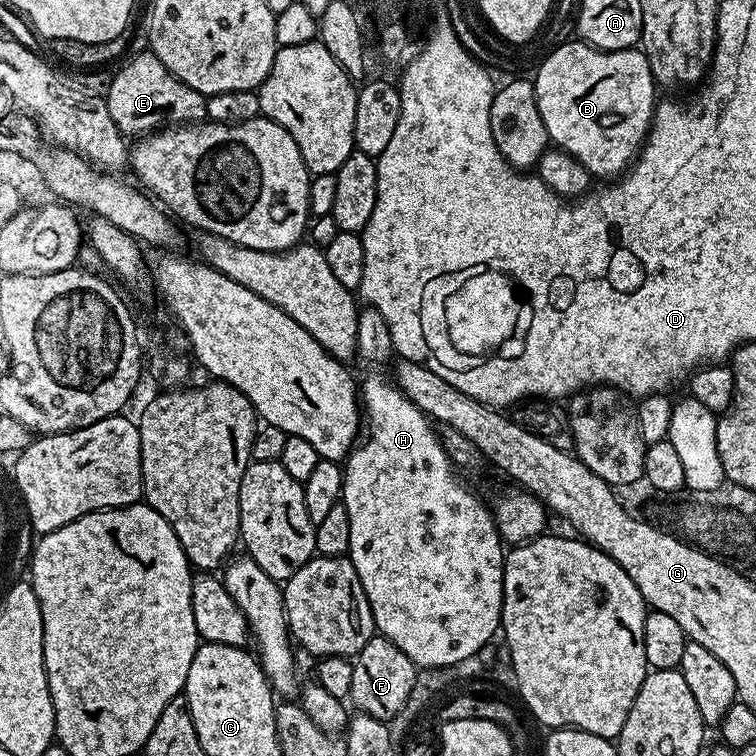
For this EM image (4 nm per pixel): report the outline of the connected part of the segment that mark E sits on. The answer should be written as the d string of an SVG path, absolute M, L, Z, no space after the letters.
M144 50L129 64L115 69L112 85L106 97L110 118L114 118L121 133L143 137L165 126L179 126L203 121L206 117L206 98L198 90L186 86L151 50Z

